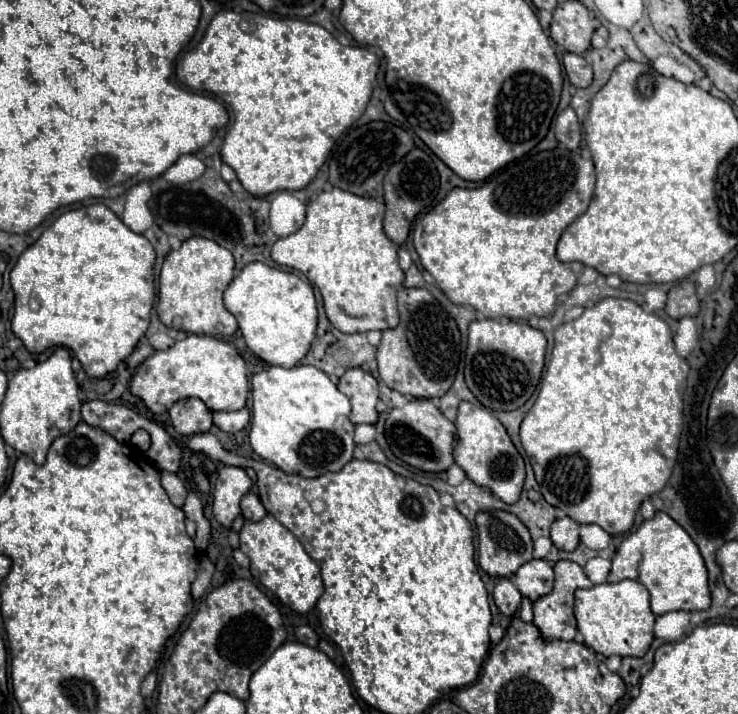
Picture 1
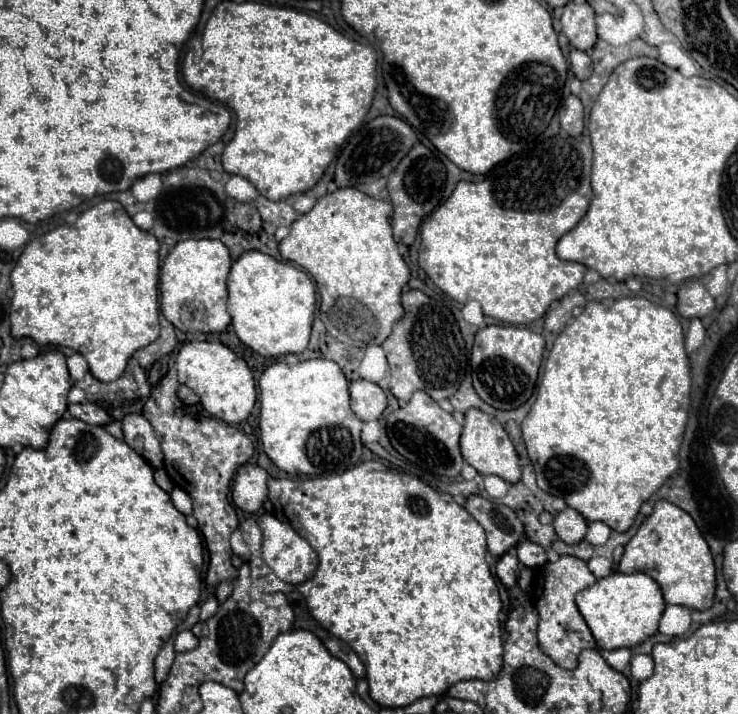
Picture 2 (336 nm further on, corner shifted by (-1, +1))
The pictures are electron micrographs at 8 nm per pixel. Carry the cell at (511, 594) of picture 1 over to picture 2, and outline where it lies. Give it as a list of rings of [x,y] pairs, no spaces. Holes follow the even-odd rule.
[[[505,553],[497,561],[497,577],[505,587],[515,587],[517,585],[517,571],[519,571],[519,561],[515,555]]]

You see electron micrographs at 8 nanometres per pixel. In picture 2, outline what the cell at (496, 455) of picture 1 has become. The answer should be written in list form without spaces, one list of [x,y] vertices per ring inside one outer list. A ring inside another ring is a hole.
[[[473,407],[465,413],[465,423],[463,423],[463,433],[461,433],[461,455],[481,475],[499,475],[501,479],[505,479],[509,483],[517,483],[521,479],[519,457],[513,449],[511,439],[505,433],[503,425],[493,415],[485,413],[481,409]]]

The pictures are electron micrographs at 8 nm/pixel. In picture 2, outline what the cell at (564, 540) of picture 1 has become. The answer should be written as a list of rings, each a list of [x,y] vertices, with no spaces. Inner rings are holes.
[[[571,507],[559,511],[553,525],[555,525],[557,537],[565,543],[579,543],[587,533],[587,521]]]

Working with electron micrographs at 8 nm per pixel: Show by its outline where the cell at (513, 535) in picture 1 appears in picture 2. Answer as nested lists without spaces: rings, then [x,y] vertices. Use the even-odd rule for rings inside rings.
[[[475,495],[467,499],[465,509],[485,529],[487,551],[495,557],[501,557],[503,553],[517,547],[525,533],[525,525],[515,515],[515,511],[501,503],[493,503]]]

